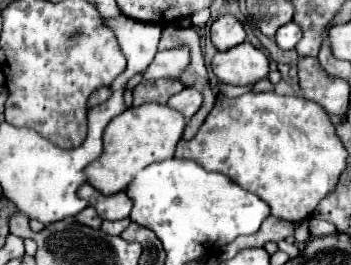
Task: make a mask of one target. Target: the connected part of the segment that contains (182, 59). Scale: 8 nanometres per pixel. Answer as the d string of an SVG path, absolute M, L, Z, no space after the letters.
M187 47L159 51L149 69L143 71L143 81L155 81L161 77L179 77L179 73L187 67L187 63L189 63Z

